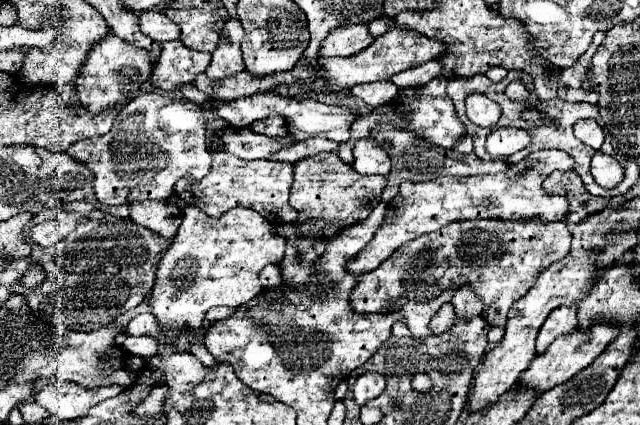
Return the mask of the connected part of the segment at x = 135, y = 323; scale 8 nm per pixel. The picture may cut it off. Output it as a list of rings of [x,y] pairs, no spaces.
[[[138,314],[138,316],[134,316],[134,318],[128,322],[126,332],[128,332],[130,336],[142,336],[142,334],[146,334],[146,336],[156,336],[156,338],[160,338],[160,336],[158,336],[158,332],[160,332],[158,322],[156,322],[156,318],[150,316],[150,314]]]

